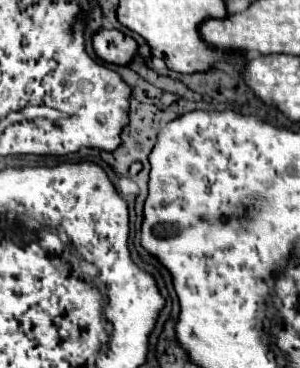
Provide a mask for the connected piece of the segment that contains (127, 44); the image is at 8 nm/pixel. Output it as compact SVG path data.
M100 29L94 33L92 47L102 61L116 65L130 63L136 53L136 41L116 29Z

